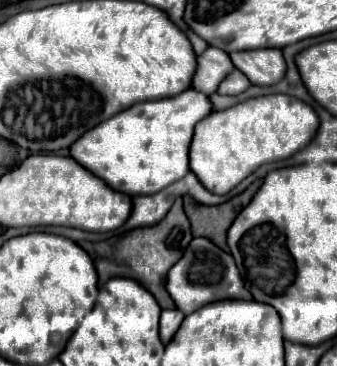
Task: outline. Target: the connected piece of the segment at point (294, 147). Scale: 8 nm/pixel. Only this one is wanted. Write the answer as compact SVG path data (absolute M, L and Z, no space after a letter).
M264 95L246 99L228 109L214 111L194 127L190 143L190 171L214 195L226 195L260 165L288 159L298 153L318 127L316 111L290 95Z

